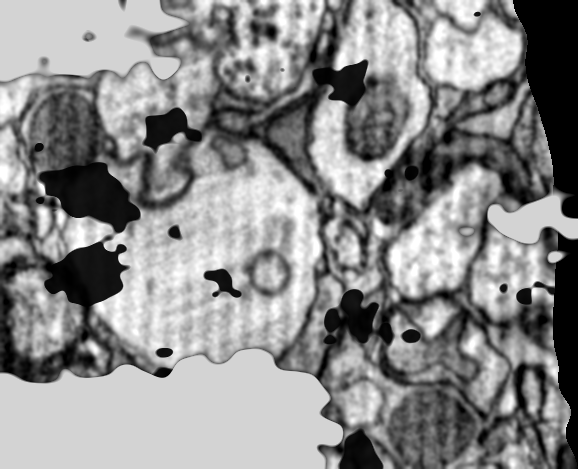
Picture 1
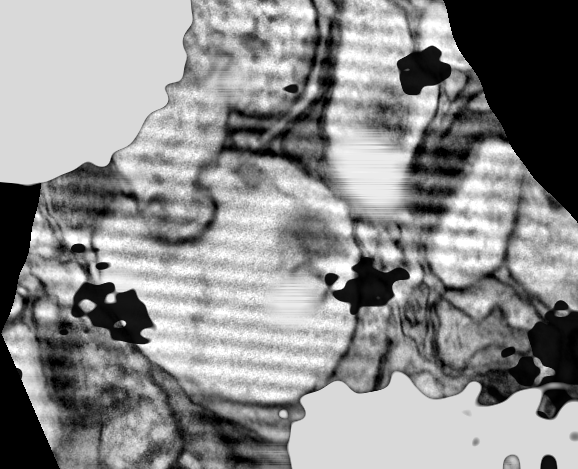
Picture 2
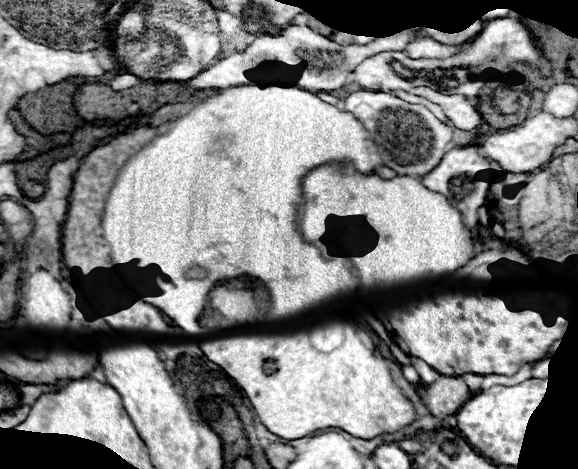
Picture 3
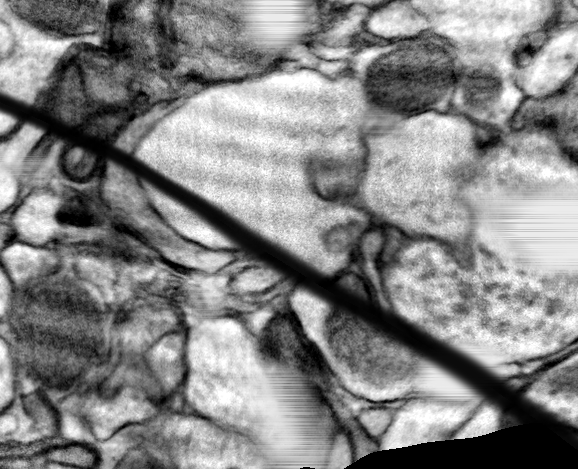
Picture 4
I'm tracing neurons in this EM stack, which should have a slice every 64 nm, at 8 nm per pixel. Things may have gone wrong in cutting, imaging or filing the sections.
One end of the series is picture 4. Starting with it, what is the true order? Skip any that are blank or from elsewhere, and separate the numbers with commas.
4, 1, 2, 3

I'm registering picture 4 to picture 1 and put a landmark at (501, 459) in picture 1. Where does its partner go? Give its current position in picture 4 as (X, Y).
(16, 410)

